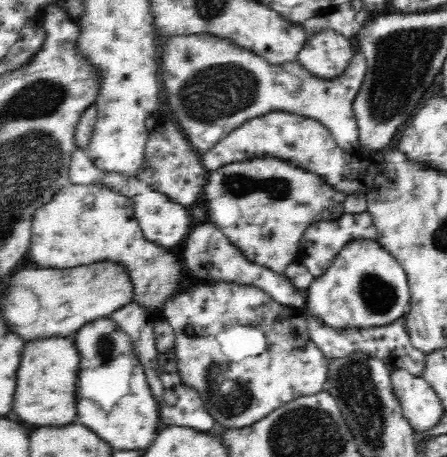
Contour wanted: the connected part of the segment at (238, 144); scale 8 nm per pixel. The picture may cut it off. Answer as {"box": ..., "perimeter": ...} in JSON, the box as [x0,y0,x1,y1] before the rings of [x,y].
{"box":[201,111,373,198],"perimeter":[[[273,111],[241,124],[236,130],[229,132],[226,138],[219,140],[213,148],[203,151],[201,157],[202,165],[208,171],[234,162],[275,157],[319,175],[325,184],[344,194],[346,198],[367,197],[368,192],[373,188],[373,186],[370,188],[363,186],[363,184],[373,183],[373,180],[369,180],[371,170],[367,170],[366,181],[360,177],[363,176],[362,171],[373,163],[371,160],[359,158],[356,154],[352,155],[341,148],[321,122],[287,112]]]}

